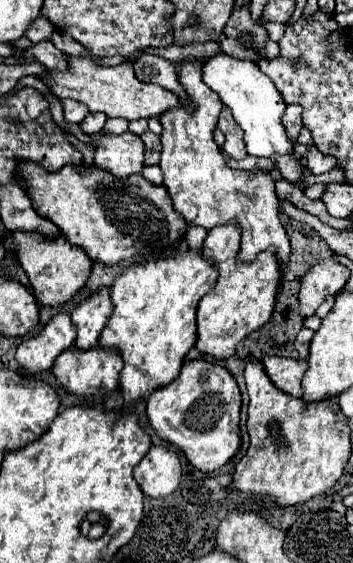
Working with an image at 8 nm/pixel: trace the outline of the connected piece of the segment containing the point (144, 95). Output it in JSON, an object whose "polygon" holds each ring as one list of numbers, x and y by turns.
{"polygon":[[72,56,66,72,48,72,40,76,58,98,72,98,88,106,90,112,104,112,108,118,124,118,128,122,140,118,158,118,170,108,180,108,180,98,156,84,140,82,134,76,132,62,122,62,118,66,98,66,88,58]]}

